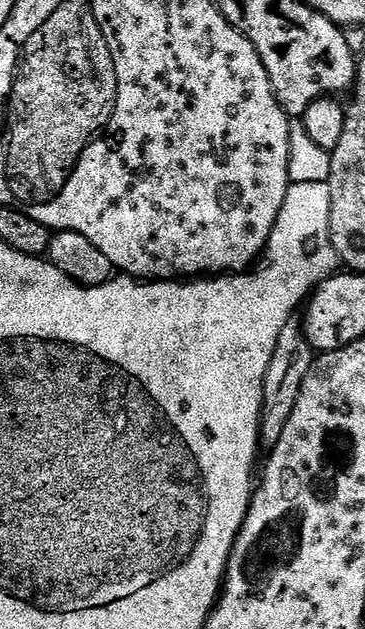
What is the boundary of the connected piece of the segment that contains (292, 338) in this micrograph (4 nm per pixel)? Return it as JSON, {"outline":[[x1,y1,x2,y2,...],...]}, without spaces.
{"outline":[[293,316,282,328,278,344,274,344,274,356,270,356,270,368,266,368,266,380,262,380,262,408,260,409,260,443,271,448,282,440,286,423,294,413,294,404,298,404,298,392,302,392,302,380,310,372,314,361,314,351,306,340,304,328,299,317]]}

